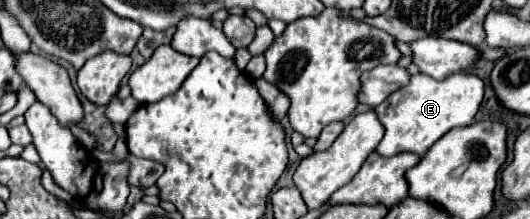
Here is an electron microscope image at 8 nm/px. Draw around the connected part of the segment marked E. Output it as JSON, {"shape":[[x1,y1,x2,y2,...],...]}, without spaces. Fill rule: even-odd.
{"shape":[[457,72,445,80,435,80,427,74,411,76,411,82,393,92,385,102,375,108,379,122,385,128,385,136,375,148,379,156,395,156,401,152,413,152,423,156,433,142,445,132,457,126,469,126,483,100,483,80,475,74]]}

